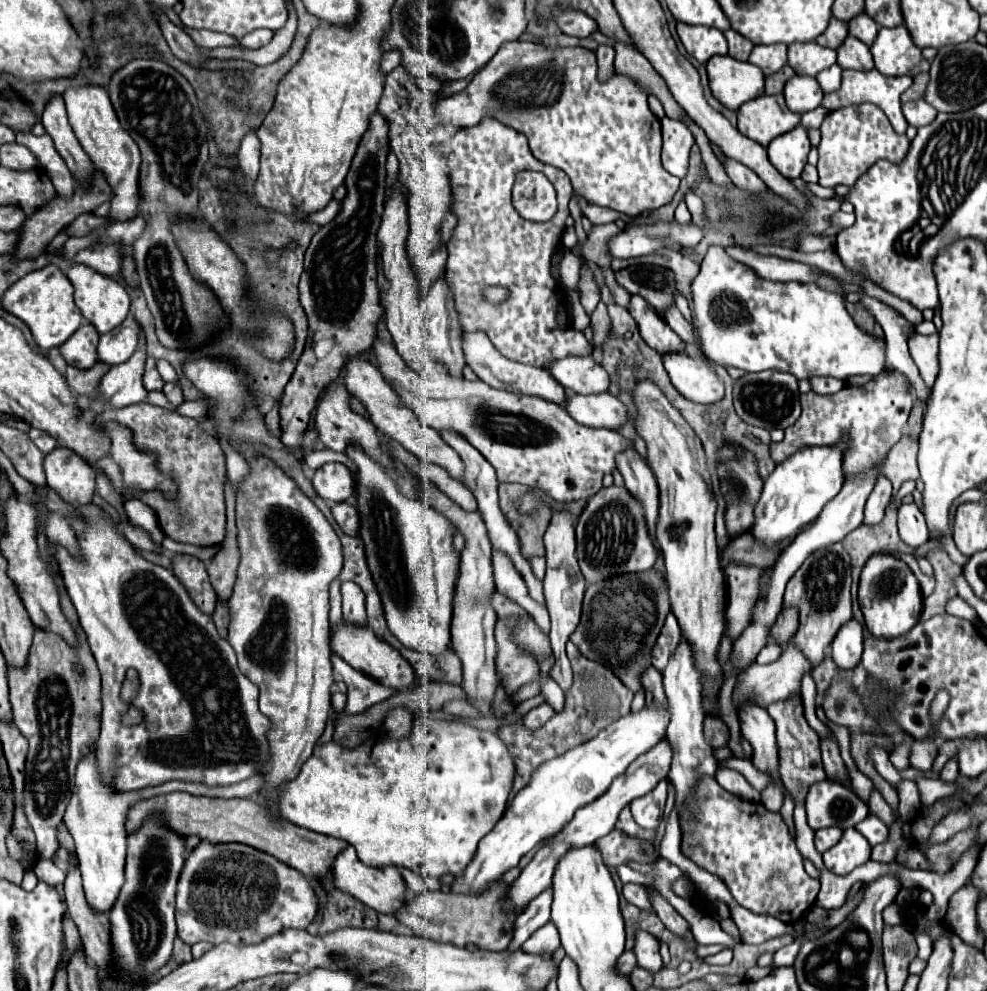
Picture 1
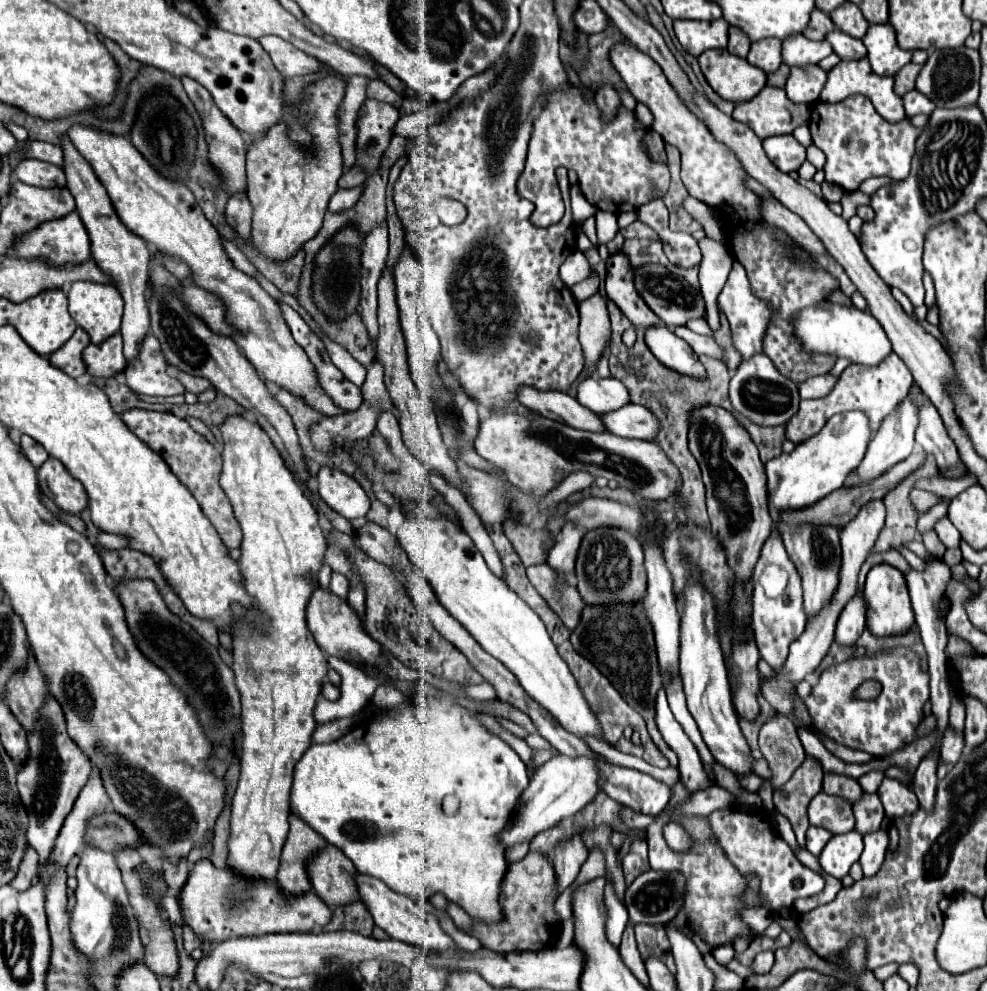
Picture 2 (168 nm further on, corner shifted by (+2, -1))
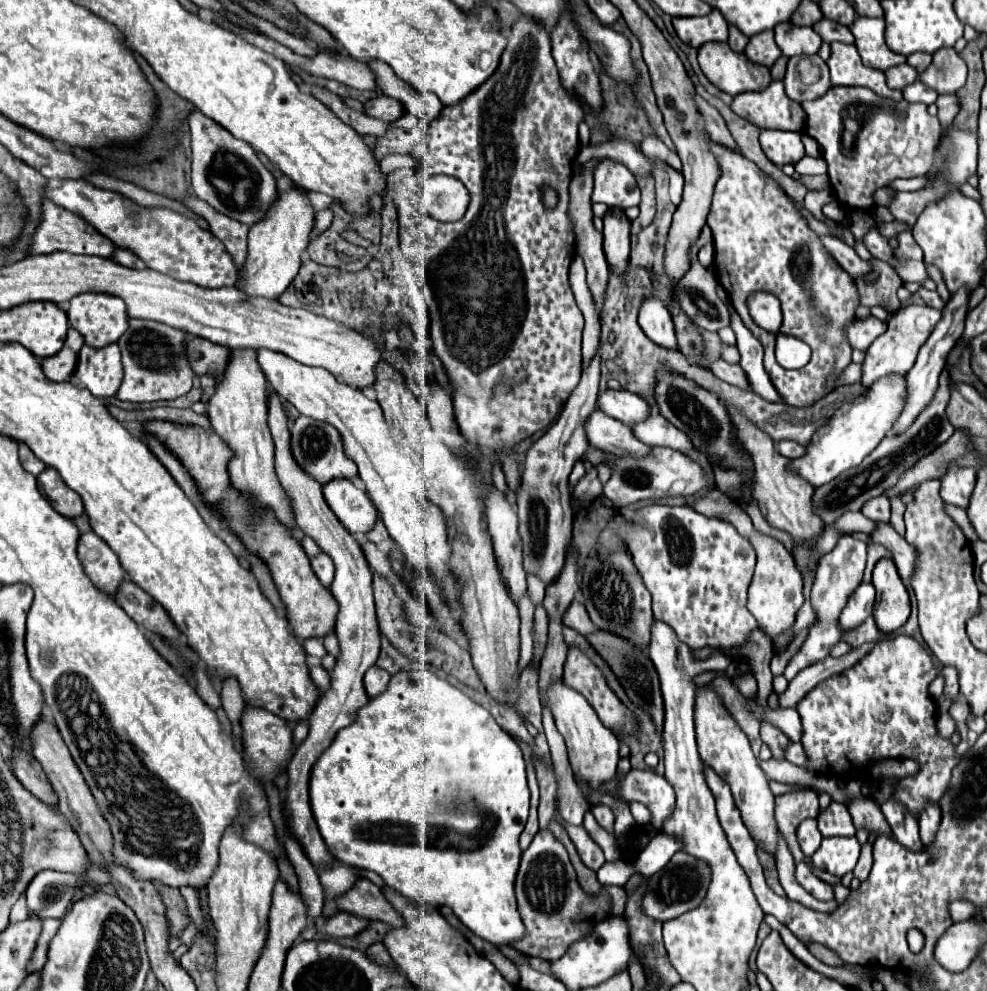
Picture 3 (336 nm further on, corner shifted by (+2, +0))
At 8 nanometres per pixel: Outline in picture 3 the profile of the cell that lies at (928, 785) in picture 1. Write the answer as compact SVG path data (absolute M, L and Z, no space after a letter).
M754 703L754 711L758 719L768 719L772 723L776 723L778 729L782 729L790 741L800 743L800 731L802 731L802 723L800 723L800 715L796 709L772 709L772 711L760 711L758 703Z

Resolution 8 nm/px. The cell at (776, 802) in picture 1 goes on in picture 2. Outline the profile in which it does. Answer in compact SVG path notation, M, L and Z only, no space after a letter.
M774 714L768 718L759 731L758 745L770 770L774 772L772 786L778 788L786 784L792 772L804 762L806 754L798 740L794 722L784 714Z

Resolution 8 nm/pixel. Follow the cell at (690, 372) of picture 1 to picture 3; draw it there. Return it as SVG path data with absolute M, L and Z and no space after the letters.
M654 297L644 299L638 315L638 323L648 339L652 339L656 345L664 349L678 351L678 339L674 333L674 323L668 313L668 309Z

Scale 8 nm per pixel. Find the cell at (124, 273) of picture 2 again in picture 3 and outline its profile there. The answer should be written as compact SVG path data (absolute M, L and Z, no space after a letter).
M116 247L116 255L112 255L112 261L124 265L124 267L130 267L130 269L146 269L144 261L140 261L140 257L124 247Z

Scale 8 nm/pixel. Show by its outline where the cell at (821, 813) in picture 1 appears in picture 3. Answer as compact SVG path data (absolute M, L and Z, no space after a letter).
M832 801L824 811L820 811L818 829L824 837L852 837L856 833L846 805L836 801Z

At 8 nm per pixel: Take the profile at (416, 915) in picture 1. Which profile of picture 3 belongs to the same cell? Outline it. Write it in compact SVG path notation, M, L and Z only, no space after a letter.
M550 831L536 833L530 847L522 853L516 877L518 911L526 933L516 943L512 943L512 947L522 955L540 957L546 961L560 959L564 951L568 951L570 943L582 939L588 931L592 931L592 927L608 917L608 899L588 897L580 889L576 871L568 859L564 845Z

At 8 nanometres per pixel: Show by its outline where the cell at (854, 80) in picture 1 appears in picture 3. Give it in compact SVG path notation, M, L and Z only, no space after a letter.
M832 43L830 47L832 47L832 55L828 59L828 67L830 67L830 77L832 77L834 87L838 87L838 85L868 87L880 97L900 101L902 91L892 91L886 85L886 79L884 79L882 71L862 65L862 59L860 59L854 45Z

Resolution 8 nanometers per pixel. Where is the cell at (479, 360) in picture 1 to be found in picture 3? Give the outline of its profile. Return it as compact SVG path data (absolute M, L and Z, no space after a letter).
M594 409L592 415L586 419L586 437L588 443L596 449L604 449L616 455L644 455L650 451L642 441L636 441L632 429L606 413Z

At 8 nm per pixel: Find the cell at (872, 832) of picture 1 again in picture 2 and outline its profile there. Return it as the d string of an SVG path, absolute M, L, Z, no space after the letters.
M878 830L878 832L872 832L872 834L864 836L864 852L862 852L858 862L860 862L866 878L874 876L874 872L880 870L878 866L884 860L886 846L888 846L888 834L884 830Z

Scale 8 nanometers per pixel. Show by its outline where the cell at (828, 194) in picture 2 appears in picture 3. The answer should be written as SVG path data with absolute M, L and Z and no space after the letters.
M824 189L824 191L810 191L804 199L804 205L810 213L814 215L820 215L820 209L832 201L832 191L830 189Z

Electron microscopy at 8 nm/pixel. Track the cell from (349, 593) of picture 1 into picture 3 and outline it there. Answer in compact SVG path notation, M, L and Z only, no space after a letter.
M320 553L310 563L312 563L312 569L314 569L316 577L320 579L320 583L326 585L326 587L330 587L332 579L334 579L334 563L332 563L332 559L326 553Z

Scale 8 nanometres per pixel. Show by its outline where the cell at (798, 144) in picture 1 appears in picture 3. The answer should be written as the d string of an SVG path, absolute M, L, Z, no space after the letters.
M762 131L760 145L766 157L778 167L796 165L804 157L800 133L794 131Z

